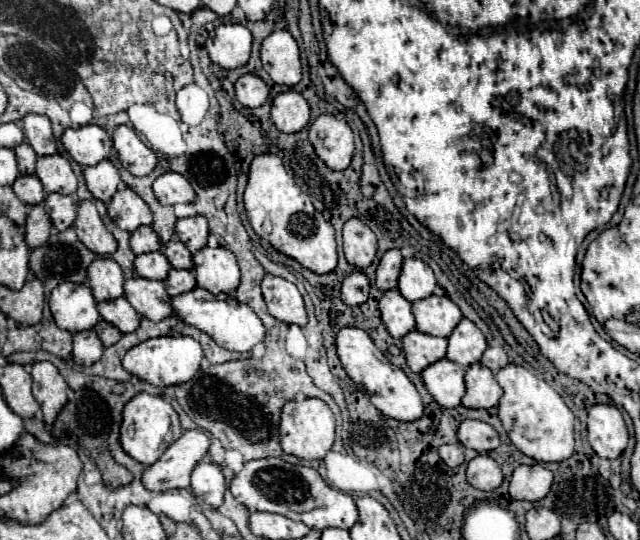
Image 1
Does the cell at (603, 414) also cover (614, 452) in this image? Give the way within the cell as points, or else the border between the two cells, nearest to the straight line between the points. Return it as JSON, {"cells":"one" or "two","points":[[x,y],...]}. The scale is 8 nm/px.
{"cells":"one","points":[[616,443]]}

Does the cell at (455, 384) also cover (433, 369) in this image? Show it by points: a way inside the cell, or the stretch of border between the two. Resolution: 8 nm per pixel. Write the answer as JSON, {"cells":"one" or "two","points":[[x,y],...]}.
{"cells":"one","points":[[439,385]]}

